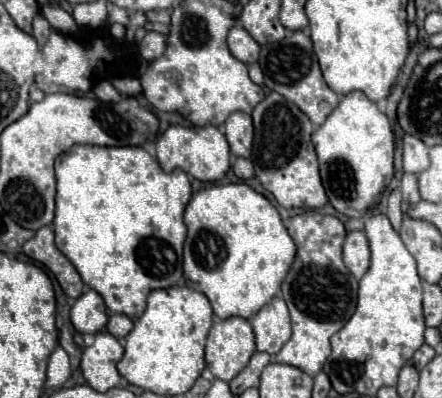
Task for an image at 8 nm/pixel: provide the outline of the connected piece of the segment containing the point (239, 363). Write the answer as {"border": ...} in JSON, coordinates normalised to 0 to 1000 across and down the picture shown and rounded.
{"border":[[[511,799],[475,824],[466,859],[466,915],[498,955],[520,960],[579,884],[575,834],[557,799]]]}

